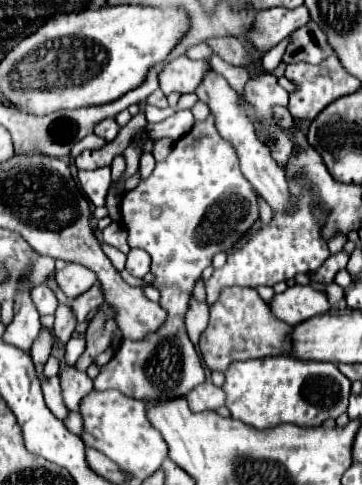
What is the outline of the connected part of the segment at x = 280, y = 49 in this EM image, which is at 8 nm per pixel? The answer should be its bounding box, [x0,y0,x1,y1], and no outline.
[263,38,289,72]

